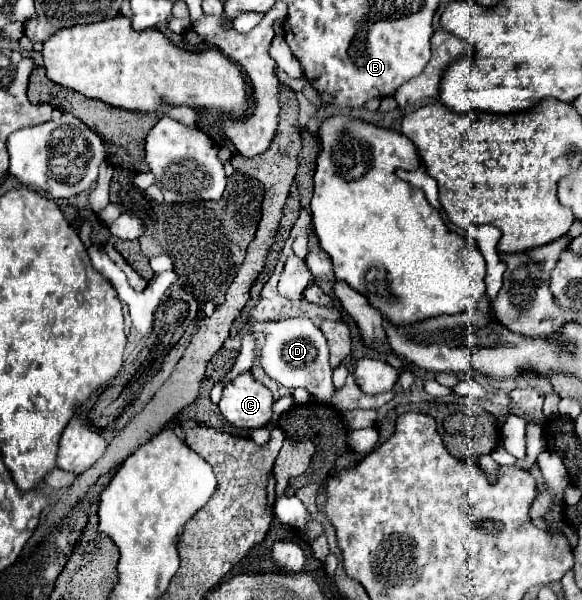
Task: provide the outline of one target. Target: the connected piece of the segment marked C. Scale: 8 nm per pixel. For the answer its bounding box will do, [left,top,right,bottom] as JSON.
[218,372,272,428]

